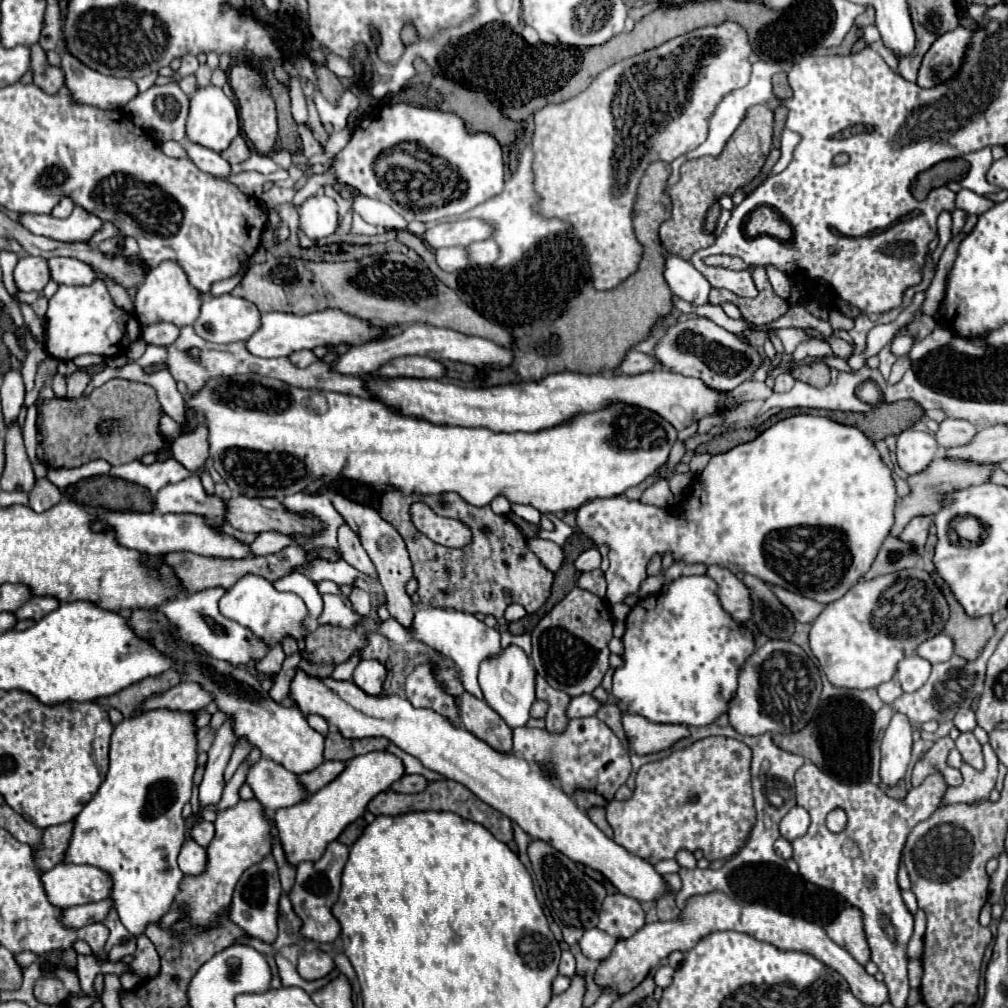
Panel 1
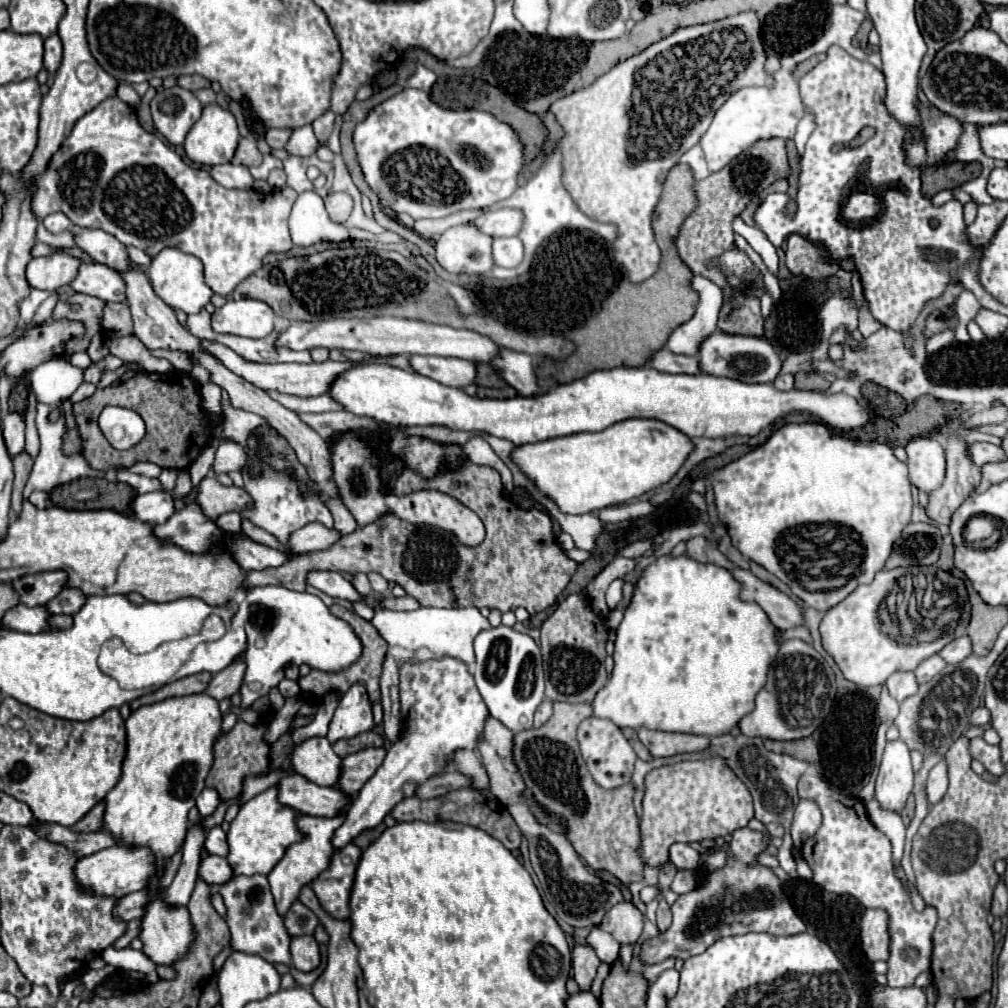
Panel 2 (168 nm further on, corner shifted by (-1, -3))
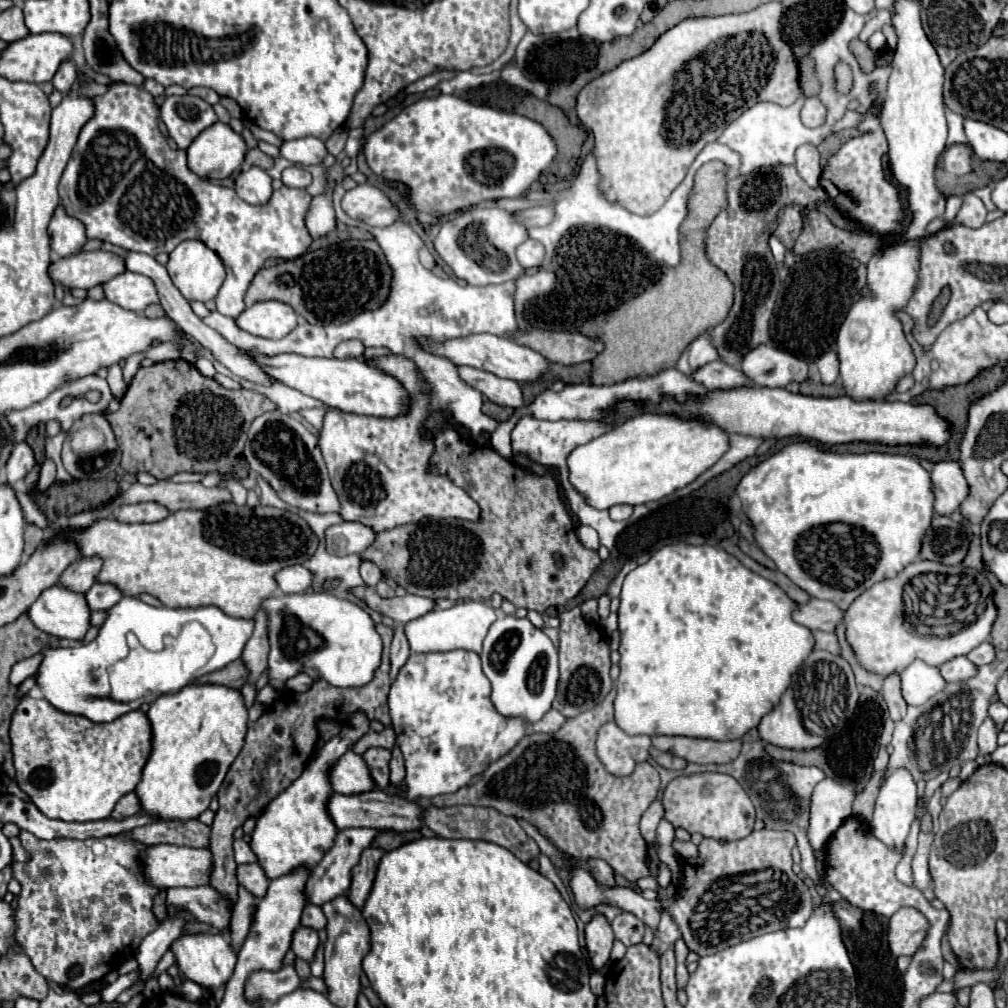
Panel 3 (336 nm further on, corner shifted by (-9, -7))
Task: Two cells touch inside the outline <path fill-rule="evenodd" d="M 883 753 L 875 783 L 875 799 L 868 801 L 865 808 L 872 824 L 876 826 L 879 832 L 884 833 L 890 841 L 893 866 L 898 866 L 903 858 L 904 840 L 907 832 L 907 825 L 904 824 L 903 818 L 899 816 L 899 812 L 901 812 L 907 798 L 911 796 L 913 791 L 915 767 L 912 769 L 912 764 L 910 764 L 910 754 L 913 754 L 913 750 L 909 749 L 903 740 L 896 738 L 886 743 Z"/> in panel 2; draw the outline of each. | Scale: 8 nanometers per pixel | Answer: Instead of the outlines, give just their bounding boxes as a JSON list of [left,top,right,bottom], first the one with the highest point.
[[875,738,915,813],[865,799,907,866]]

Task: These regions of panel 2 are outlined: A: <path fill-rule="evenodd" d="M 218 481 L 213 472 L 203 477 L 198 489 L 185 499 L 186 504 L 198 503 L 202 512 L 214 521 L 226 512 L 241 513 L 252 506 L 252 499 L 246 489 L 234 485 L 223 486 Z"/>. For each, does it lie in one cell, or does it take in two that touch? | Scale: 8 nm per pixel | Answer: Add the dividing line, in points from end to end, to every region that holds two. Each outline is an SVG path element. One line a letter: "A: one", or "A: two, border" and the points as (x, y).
A: one

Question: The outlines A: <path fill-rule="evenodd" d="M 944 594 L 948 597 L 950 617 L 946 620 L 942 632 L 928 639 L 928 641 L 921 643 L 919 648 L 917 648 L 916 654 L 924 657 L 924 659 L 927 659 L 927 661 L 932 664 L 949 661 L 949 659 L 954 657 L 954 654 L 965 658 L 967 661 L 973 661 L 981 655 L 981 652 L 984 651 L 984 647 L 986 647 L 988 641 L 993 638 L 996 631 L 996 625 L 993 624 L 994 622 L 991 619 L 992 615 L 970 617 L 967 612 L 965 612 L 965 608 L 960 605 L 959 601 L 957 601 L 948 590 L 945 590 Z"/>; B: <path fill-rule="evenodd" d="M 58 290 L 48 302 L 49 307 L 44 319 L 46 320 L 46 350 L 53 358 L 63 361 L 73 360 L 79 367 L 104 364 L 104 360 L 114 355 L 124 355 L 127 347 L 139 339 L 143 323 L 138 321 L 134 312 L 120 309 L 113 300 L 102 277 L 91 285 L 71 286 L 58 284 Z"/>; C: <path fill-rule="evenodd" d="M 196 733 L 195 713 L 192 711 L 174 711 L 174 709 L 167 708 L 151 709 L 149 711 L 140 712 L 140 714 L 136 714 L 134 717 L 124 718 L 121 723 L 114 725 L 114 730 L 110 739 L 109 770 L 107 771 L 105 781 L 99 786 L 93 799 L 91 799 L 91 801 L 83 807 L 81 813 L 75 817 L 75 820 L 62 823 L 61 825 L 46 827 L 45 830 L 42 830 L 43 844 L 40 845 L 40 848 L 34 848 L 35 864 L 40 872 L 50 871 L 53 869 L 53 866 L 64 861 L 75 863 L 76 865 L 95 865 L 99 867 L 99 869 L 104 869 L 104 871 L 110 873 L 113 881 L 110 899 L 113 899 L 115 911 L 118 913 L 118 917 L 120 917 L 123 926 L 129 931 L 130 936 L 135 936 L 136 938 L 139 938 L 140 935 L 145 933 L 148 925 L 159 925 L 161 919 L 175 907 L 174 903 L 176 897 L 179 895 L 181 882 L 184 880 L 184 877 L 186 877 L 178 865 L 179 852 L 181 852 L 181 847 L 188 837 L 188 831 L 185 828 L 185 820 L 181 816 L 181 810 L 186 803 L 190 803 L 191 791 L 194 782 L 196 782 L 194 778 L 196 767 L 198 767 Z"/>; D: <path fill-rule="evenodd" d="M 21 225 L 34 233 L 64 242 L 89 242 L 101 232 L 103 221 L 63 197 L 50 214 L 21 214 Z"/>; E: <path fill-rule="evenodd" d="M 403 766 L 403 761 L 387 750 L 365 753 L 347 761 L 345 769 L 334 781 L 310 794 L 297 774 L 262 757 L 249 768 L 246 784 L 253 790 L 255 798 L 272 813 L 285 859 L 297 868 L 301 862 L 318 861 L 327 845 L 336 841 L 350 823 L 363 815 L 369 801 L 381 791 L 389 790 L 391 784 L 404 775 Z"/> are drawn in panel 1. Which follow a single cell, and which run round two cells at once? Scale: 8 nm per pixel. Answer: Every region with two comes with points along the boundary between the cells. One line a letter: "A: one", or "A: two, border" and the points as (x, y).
A: two, border (941, 632), (947, 634), (952, 639), (955, 653)
B: two, border (105, 358), (101, 355), (84, 353), (71, 359)
C: two, border (74, 820), (69, 840), (63, 860)
D: two, border (76, 206), (64, 218), (49, 214)
E: two, border (310, 794), (295, 804), (278, 808), (272, 814)

